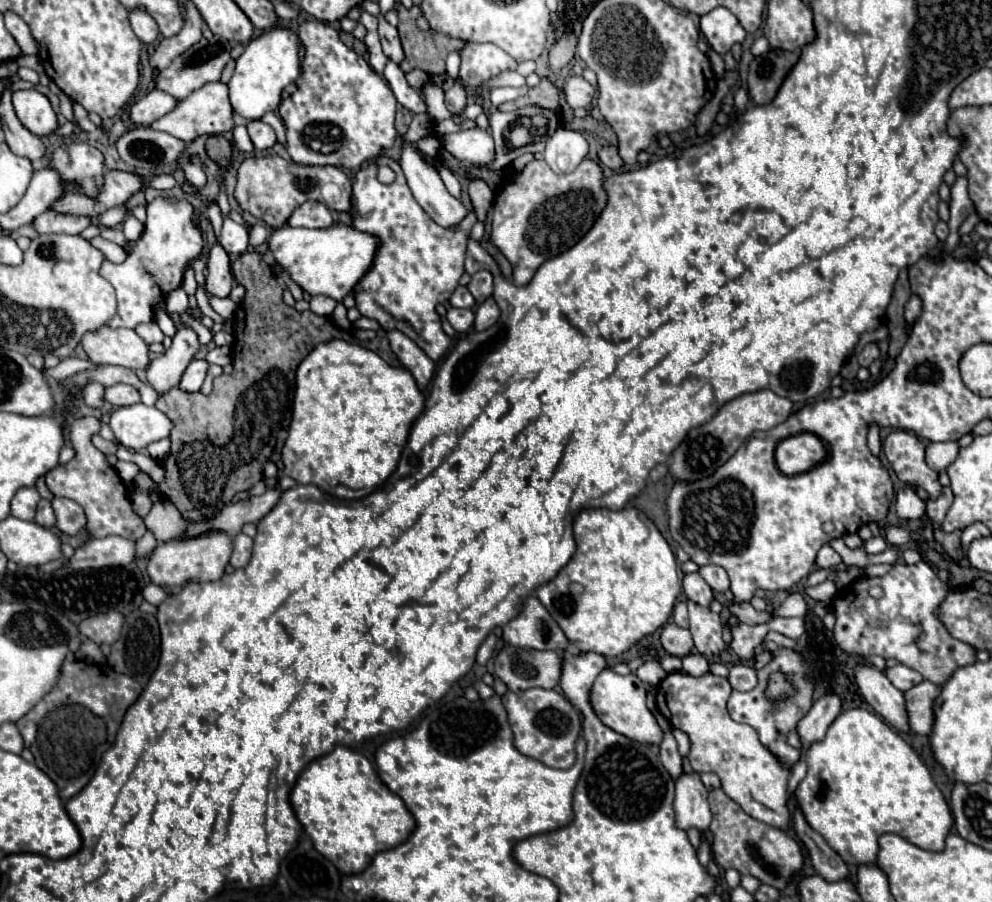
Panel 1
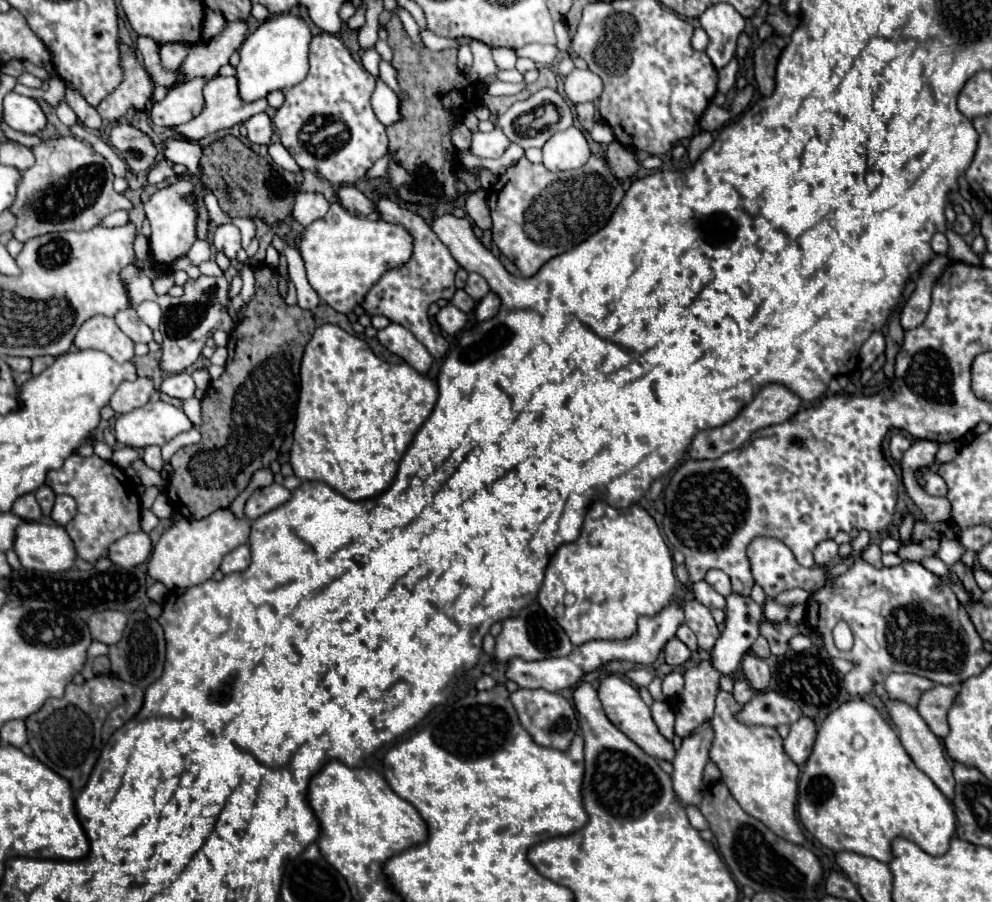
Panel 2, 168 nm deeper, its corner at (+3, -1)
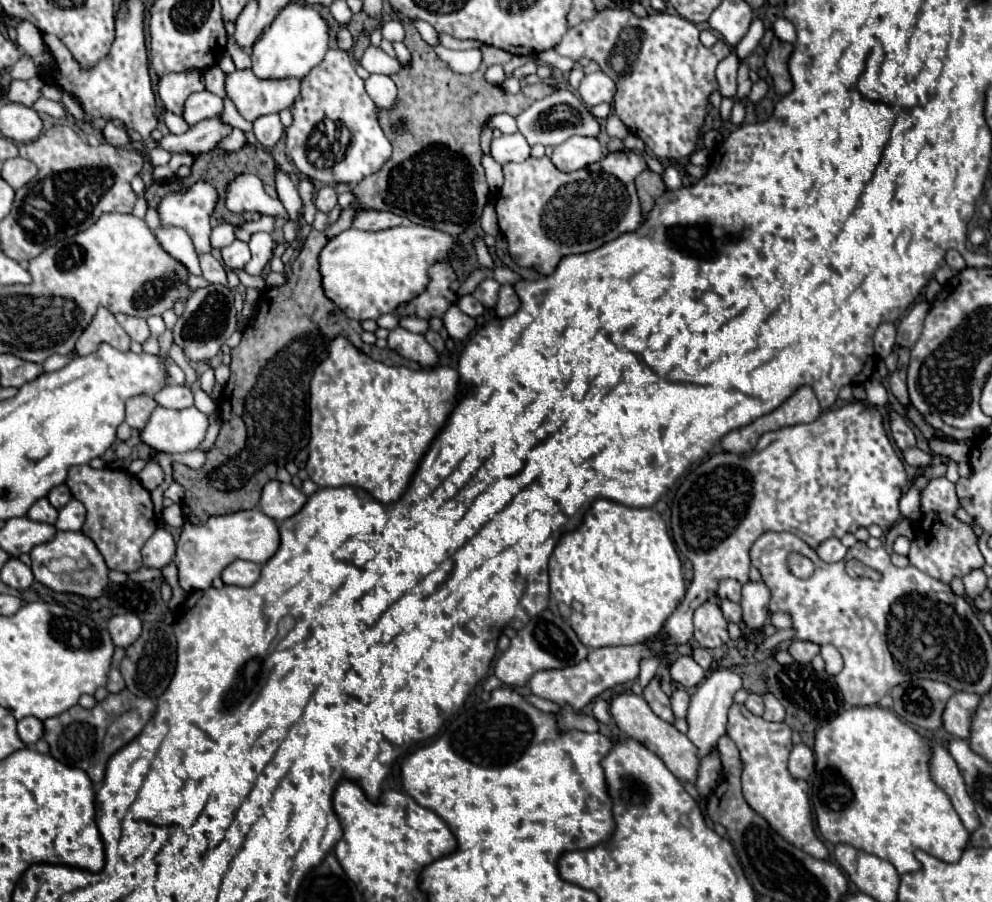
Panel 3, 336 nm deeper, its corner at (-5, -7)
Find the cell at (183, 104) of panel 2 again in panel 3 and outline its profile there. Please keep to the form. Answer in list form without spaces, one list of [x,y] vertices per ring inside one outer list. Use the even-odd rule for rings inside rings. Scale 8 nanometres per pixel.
[[[202,90],[202,92],[188,96],[188,100],[184,104],[182,118],[188,122],[188,126],[194,126],[202,120],[218,116],[220,112],[222,112],[222,98],[208,90]]]

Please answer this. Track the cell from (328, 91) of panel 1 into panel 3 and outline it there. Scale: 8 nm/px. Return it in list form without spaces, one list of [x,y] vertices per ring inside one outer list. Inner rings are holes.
[[[340,48],[328,50],[326,56],[324,56],[324,60],[322,60],[316,68],[312,68],[310,74],[302,80],[302,84],[300,84],[300,96],[298,96],[298,100],[290,106],[290,112],[292,112],[294,122],[292,122],[292,126],[286,128],[286,154],[288,154],[288,158],[296,164],[296,168],[298,168],[302,174],[306,174],[310,180],[322,180],[324,184],[330,184],[330,186],[342,184],[342,182],[344,182],[344,184],[358,184],[362,178],[366,178],[366,176],[370,176],[370,174],[376,174],[376,172],[384,166],[384,162],[390,158],[390,154],[392,154],[392,144],[390,144],[390,140],[386,138],[386,134],[382,132],[382,128],[380,128],[380,124],[378,124],[376,104],[374,104],[372,98],[368,96],[368,92],[366,92],[366,88],[364,88],[364,80],[356,74],[350,56],[348,56],[344,50],[340,50]]]

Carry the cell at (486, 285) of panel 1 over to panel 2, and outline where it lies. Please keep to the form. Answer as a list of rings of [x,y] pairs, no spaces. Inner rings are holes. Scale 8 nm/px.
[[[470,272],[468,274],[468,280],[466,280],[466,288],[464,288],[476,302],[478,300],[482,300],[488,292],[490,292],[490,286],[488,286],[488,282],[480,276],[480,274],[476,274],[476,272]]]

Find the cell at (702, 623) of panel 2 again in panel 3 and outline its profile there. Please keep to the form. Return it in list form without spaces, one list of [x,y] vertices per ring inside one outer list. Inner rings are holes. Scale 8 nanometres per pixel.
[[[704,602],[694,612],[694,640],[702,648],[718,648],[728,642],[728,622],[720,614],[718,604]]]

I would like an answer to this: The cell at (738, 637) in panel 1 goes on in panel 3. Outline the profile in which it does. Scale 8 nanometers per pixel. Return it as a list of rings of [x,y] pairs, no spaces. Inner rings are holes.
[[[772,692],[764,694],[764,708],[766,708],[762,714],[764,720],[770,720],[770,722],[782,722],[784,720],[784,708]]]

